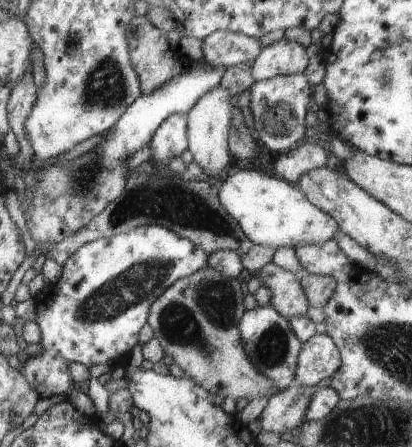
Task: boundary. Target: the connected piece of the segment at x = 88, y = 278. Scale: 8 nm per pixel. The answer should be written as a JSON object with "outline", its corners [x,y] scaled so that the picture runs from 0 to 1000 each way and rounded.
{"outline":[[[352,506],[340,508],[318,517],[311,517],[301,523],[289,523],[267,532],[240,532],[238,537],[223,539],[221,544],[209,544],[201,548],[197,557],[189,557],[167,579],[155,588],[150,602],[150,615],[138,624],[136,633],[114,638],[102,651],[97,651],[87,664],[83,664],[87,678],[87,723],[100,738],[102,749],[102,792],[70,799],[70,803],[51,817],[51,812],[39,821],[39,828],[46,828],[53,839],[66,846],[68,857],[73,857],[85,875],[102,890],[121,890],[129,884],[155,884],[163,881],[163,890],[158,897],[165,897],[167,881],[175,872],[184,870],[184,857],[180,857],[172,848],[172,834],[165,828],[163,817],[172,810],[187,810],[194,814],[204,814],[211,823],[235,817],[250,814],[269,803],[279,808],[279,819],[306,817],[311,812],[311,803],[296,803],[296,799],[306,799],[311,790],[323,785],[323,779],[330,772],[337,772],[335,754],[342,736],[359,720],[364,687],[369,678],[379,676],[379,669],[403,651],[413,638],[420,638],[437,620],[464,615],[485,602],[493,602],[502,593],[505,570],[488,562],[476,548],[468,548],[456,535],[437,532],[425,519],[408,515],[405,510],[391,506]]]}

